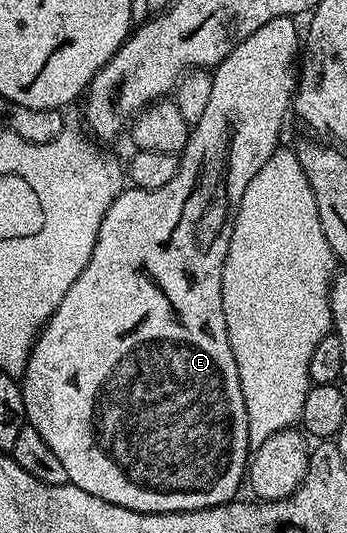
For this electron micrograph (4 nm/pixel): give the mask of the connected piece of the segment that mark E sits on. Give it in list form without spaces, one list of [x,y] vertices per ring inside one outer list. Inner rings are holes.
[[[291,16],[271,18],[271,22],[259,26],[255,34],[247,37],[222,64],[217,65],[212,73],[213,85],[211,98],[207,98],[207,110],[203,110],[197,123],[192,125],[189,140],[179,153],[177,173],[171,178],[171,182],[167,182],[167,186],[129,186],[119,193],[115,202],[111,202],[99,226],[89,265],[85,267],[83,274],[79,274],[79,278],[75,278],[71,290],[67,290],[63,302],[59,302],[55,314],[46,322],[37,341],[33,343],[24,377],[20,381],[28,427],[39,430],[43,442],[47,442],[51,450],[55,450],[59,462],[63,462],[63,470],[67,470],[70,484],[74,484],[79,490],[87,490],[87,494],[95,494],[95,498],[103,498],[103,502],[111,502],[115,506],[136,512],[194,512],[200,508],[214,508],[234,499],[235,474],[237,470],[246,469],[251,449],[239,374],[233,367],[231,342],[225,339],[227,322],[223,314],[221,275],[229,249],[231,217],[235,206],[245,193],[247,182],[278,151],[277,139],[281,136],[281,123],[284,122],[285,115],[290,115],[291,112],[299,75],[297,23]]]

